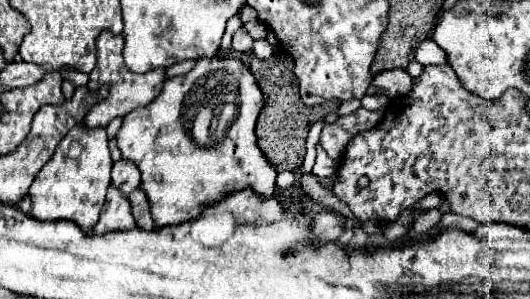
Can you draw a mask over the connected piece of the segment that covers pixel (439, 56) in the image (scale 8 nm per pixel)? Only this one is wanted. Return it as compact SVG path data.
M424 40L416 54L414 54L416 62L420 62L422 66L442 66L442 64L448 64L448 58L446 58L446 52L434 42L434 40Z

